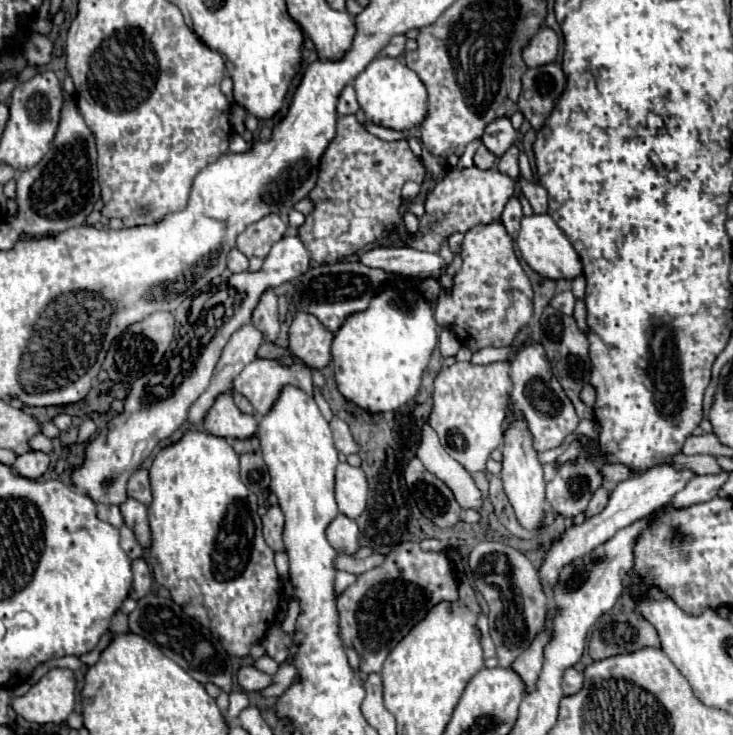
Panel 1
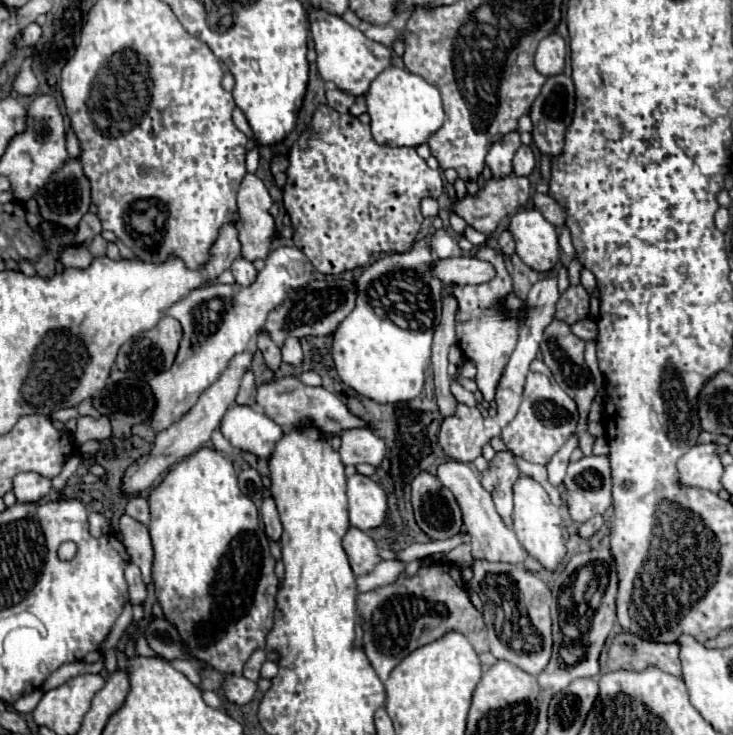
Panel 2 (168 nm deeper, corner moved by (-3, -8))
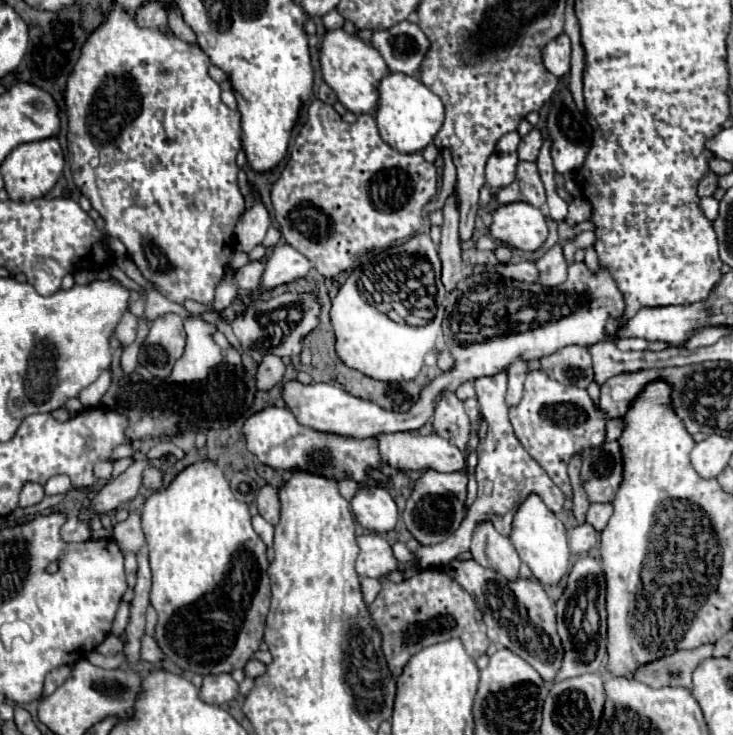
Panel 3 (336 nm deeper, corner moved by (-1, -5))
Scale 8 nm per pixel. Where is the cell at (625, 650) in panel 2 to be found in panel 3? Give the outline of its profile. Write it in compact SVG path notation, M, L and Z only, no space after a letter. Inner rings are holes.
M701 645L697 649L683 649L675 651L673 655L661 657L651 661L635 671L635 679L649 685L649 687L663 687L663 685L679 685L689 689L691 687L691 673L697 663L705 657L713 655L713 645Z

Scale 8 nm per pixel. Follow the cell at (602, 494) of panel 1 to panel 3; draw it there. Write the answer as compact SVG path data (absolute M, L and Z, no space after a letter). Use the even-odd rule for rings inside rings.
M589 523L577 525L569 537L569 547L575 555L583 555L597 545L597 537L597 531Z

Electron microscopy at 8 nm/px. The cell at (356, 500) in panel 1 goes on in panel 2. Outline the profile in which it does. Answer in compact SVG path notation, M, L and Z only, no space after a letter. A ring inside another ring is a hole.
M355 474L347 478L349 496L349 520L359 530L379 528L389 516L389 504L385 490L369 476Z

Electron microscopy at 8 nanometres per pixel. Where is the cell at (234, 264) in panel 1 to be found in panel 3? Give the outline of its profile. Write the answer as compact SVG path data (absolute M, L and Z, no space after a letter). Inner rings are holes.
M249 261L241 269L235 271L235 281L243 291L253 291L259 287L261 275L263 275L263 263L261 261Z

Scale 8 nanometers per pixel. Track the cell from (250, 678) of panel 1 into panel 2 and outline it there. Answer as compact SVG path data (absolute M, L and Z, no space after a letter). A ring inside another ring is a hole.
M227 676L221 692L233 704L247 704L255 696L257 686L255 686L255 682L247 680L245 676Z

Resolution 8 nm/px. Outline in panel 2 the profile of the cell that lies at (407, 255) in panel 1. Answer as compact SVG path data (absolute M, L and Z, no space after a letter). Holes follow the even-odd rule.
M459 256L459 258L447 258L437 260L437 266L433 268L435 276L443 284L483 284L495 278L495 268L491 262L479 260L475 256Z

